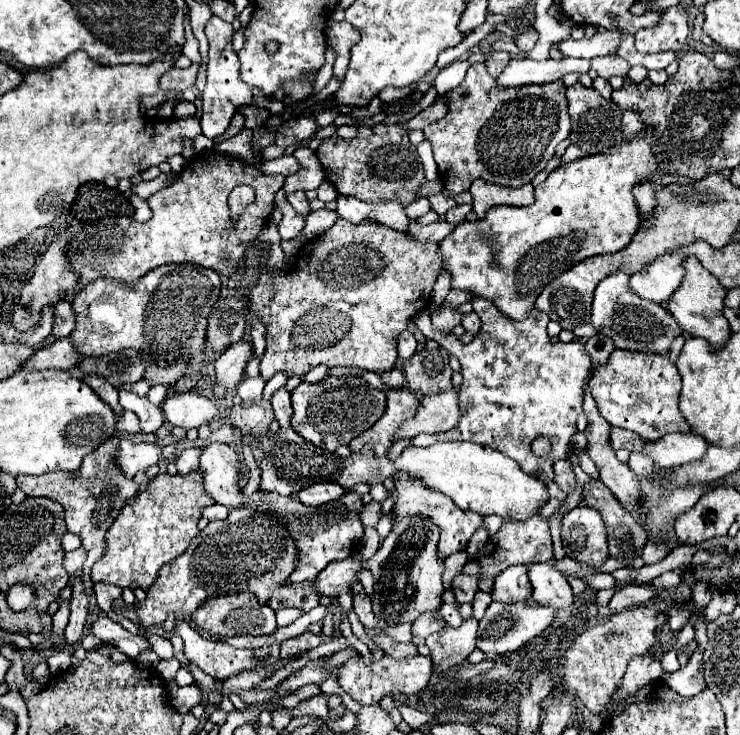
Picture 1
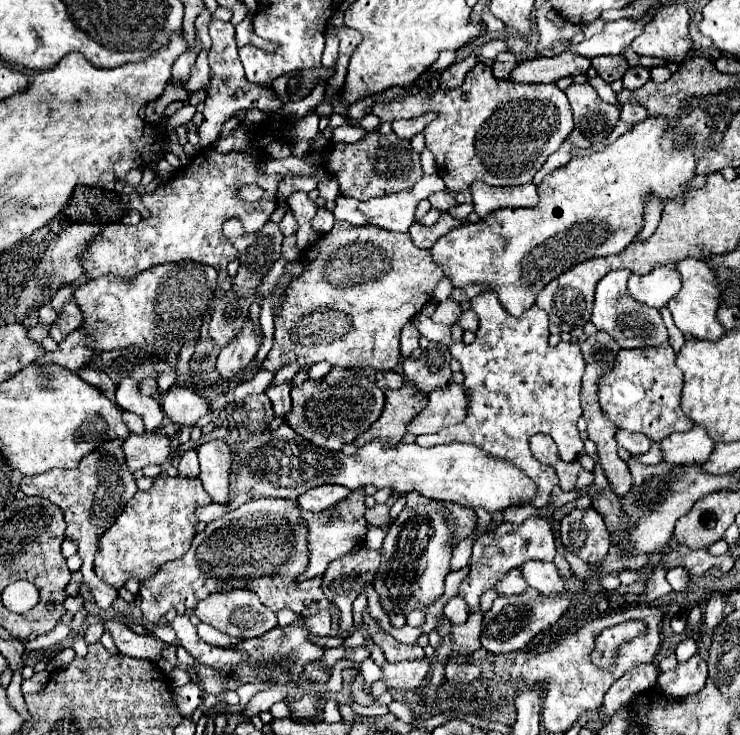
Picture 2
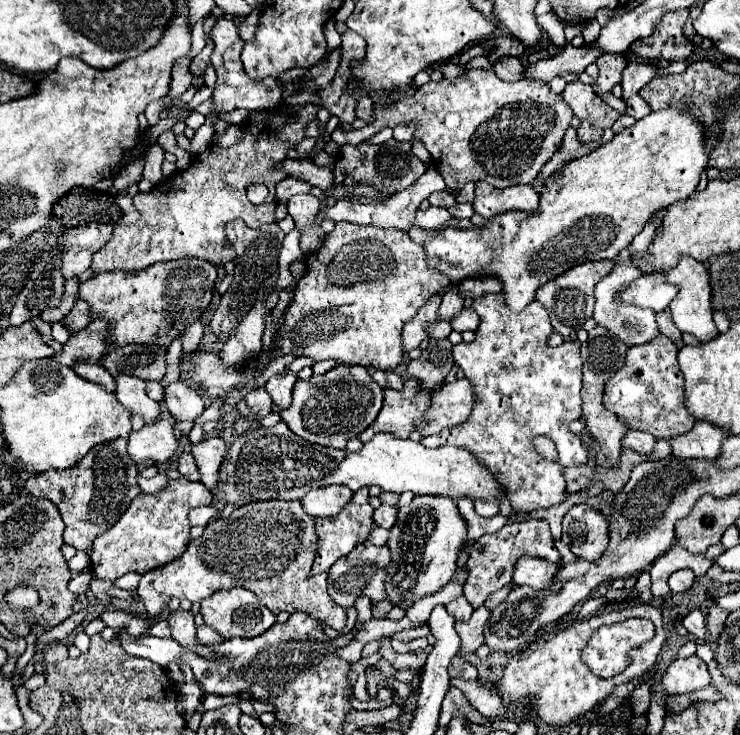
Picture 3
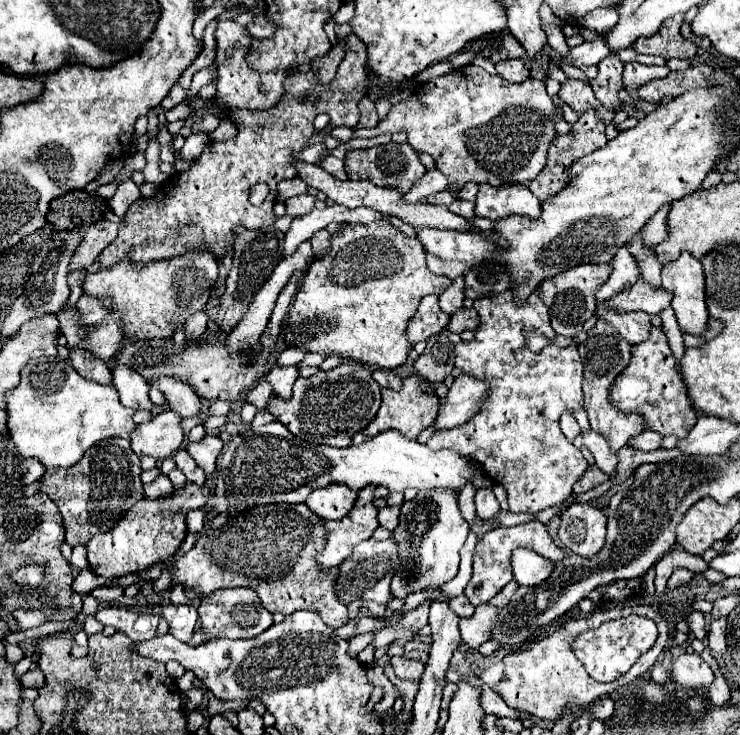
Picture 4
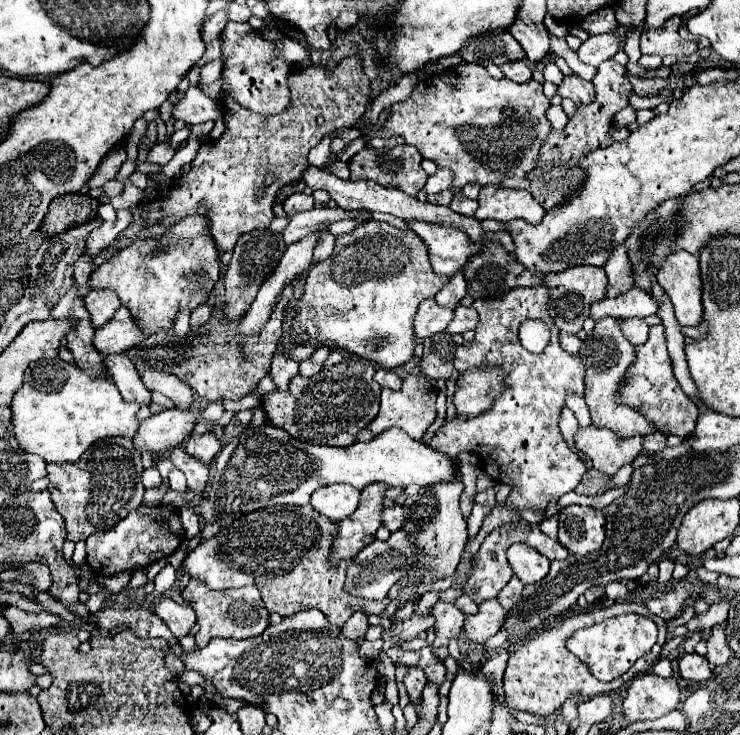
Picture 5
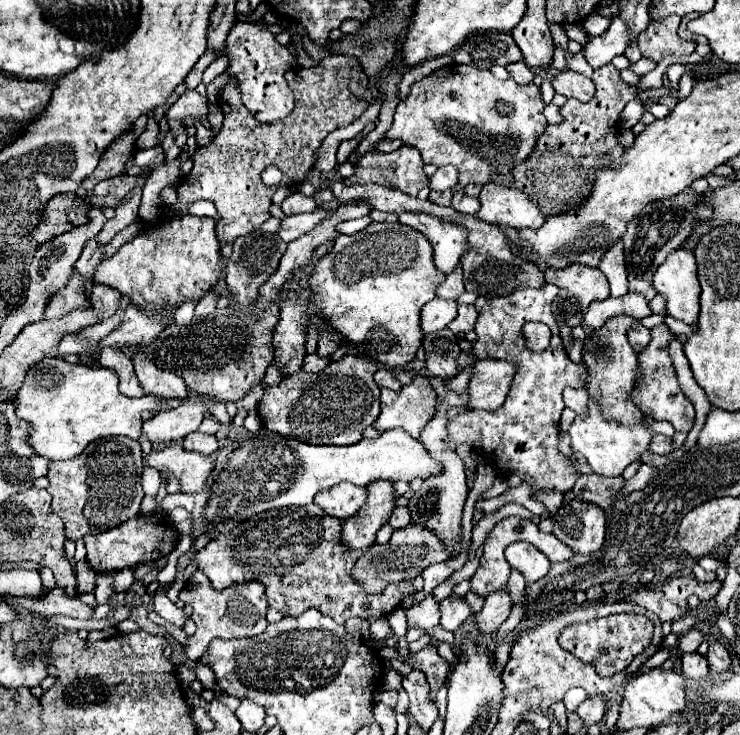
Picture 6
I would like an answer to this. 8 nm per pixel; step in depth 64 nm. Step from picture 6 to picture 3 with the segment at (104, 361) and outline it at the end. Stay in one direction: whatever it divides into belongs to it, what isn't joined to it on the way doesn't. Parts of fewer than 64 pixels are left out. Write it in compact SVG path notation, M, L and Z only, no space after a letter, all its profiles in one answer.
M122 374L116 378L116 398L132 414L142 416L146 424L154 424L160 416L160 404L146 396L144 386L144 380L136 380L134 376Z

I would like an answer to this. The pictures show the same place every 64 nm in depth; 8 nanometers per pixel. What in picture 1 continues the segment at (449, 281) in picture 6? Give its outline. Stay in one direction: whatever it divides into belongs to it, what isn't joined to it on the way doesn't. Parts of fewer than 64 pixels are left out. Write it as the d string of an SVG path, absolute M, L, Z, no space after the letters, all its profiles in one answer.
M442 308L440 312L436 312L436 314L432 314L432 326L436 328L436 330L442 330L442 332L446 332L446 334L452 334L452 330L454 330L454 326L458 326L460 324L460 314L456 312L456 310L448 310L448 308Z

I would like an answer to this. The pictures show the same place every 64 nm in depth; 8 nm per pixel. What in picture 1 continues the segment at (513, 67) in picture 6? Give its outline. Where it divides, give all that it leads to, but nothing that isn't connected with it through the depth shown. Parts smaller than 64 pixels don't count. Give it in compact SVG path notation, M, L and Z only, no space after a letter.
M488 52L484 54L486 58L486 68L488 68L488 74L490 76L500 76L500 72L504 70L504 64L508 64L508 60L512 60L512 56L508 52Z

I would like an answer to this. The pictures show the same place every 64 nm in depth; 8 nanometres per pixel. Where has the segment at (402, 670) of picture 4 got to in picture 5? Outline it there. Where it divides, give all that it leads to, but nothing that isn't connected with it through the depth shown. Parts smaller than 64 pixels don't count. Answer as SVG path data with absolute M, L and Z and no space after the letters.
M408 666L406 668L406 676L404 676L404 686L408 690L408 696L410 696L410 702L420 708L420 690L424 688L424 682L426 682L426 674L420 666Z

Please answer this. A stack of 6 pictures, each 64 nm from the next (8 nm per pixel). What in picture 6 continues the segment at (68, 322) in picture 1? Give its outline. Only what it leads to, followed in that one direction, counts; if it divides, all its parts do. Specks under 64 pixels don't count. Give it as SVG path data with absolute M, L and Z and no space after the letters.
M94 284L92 294L90 294L90 304L98 316L98 322L108 320L120 306L120 292L116 292L110 286L102 286L102 284Z

